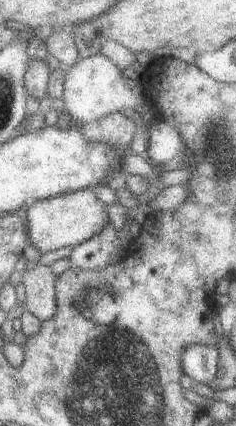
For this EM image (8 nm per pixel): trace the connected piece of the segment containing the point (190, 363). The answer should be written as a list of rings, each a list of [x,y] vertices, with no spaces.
[[[187,344],[181,355],[182,373],[193,381],[208,384],[217,370],[217,347],[207,344]]]

